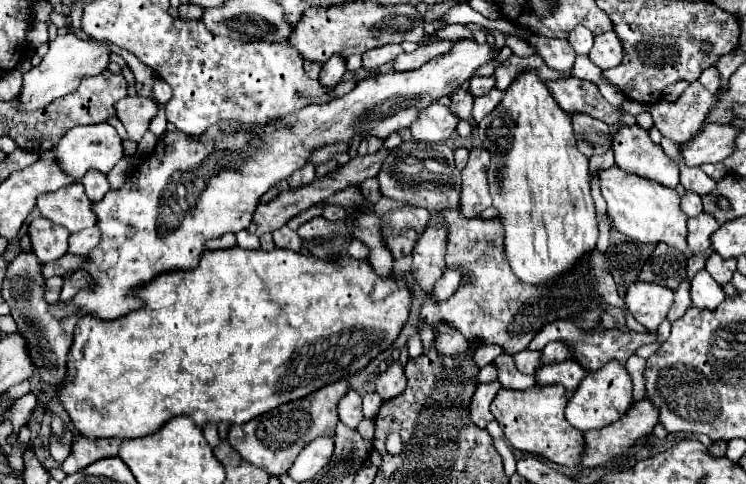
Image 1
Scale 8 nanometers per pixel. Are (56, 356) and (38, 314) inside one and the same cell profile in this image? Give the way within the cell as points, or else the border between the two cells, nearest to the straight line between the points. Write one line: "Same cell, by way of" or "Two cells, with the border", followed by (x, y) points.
Same cell, by way of (48, 355)

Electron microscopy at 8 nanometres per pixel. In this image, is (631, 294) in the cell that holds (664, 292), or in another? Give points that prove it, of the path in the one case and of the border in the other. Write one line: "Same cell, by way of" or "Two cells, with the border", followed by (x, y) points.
Same cell, by way of (647, 289)

